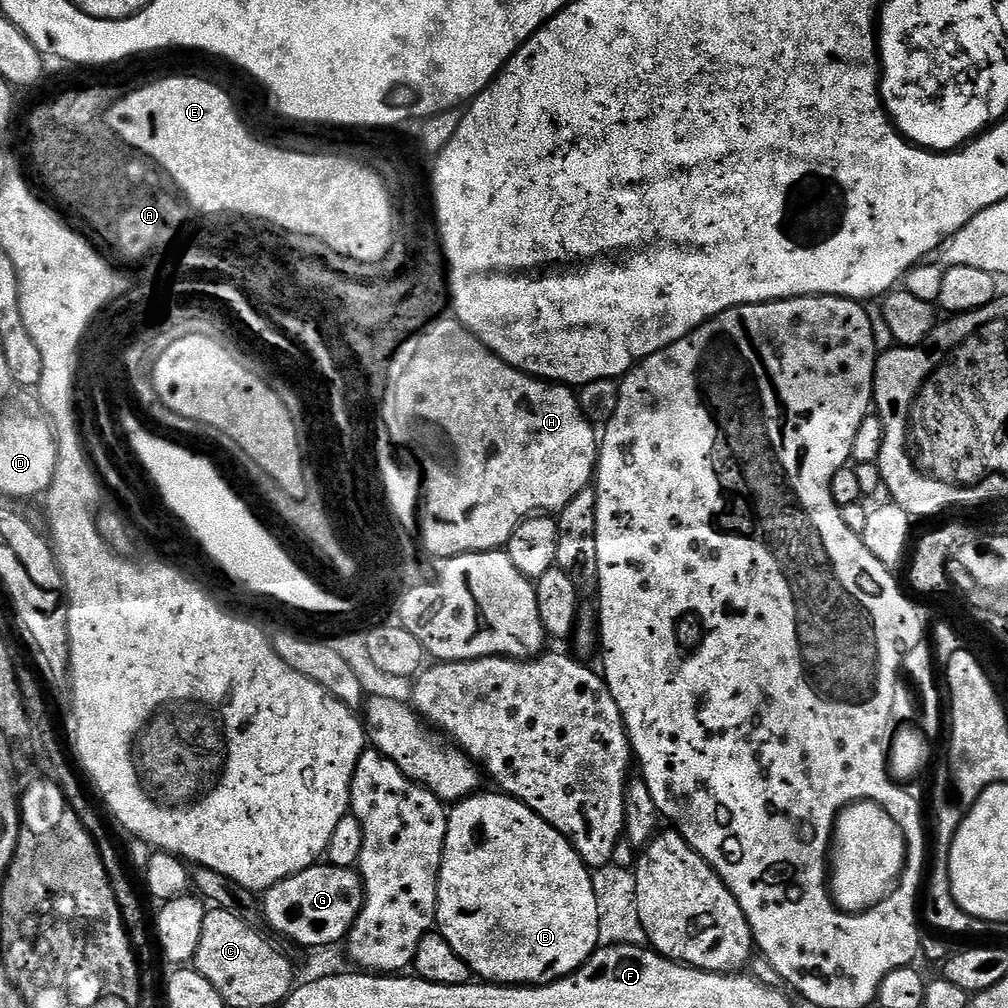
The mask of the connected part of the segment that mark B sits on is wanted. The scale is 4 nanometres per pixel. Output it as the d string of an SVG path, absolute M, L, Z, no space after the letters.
M481 791L479 794L467 796L465 800L459 801L448 813L448 829L446 830L446 846L444 847L444 857L442 858L442 866L440 867L440 881L438 882L438 902L436 903L436 928L441 936L444 936L449 946L453 948L454 954L458 956L469 967L471 975L479 978L481 981L490 984L511 984L513 986L535 986L537 984L553 984L556 980L561 980L563 976L569 976L571 972L578 971L584 963L594 955L599 944L599 912L598 903L594 894L594 882L591 881L592 873L588 865L582 862L582 858L576 852L576 847L568 841L561 832L554 830L554 826L550 826L550 822L546 822L537 812L530 810L520 800L507 794L501 794L499 791L492 792Z

